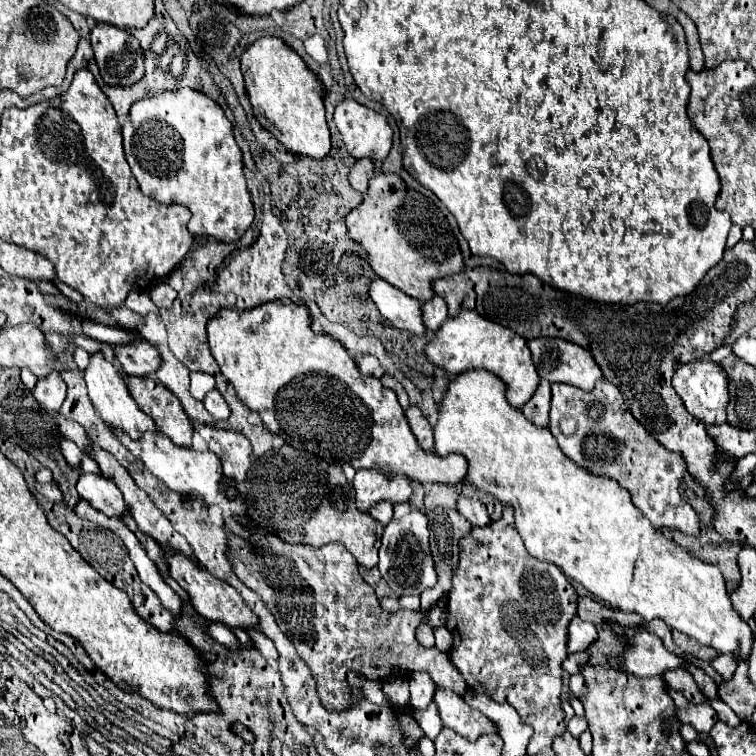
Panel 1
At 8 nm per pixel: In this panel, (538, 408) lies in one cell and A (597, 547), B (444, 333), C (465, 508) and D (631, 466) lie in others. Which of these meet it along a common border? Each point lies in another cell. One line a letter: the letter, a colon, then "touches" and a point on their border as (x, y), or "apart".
A: touches (531, 420)
B: touches (532, 395)
C: apart
D: touches (549, 405)

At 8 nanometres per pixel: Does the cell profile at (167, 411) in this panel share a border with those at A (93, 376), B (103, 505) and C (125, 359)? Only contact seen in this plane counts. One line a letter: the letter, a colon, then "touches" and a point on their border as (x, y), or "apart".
A: touches (138, 404)
B: apart
C: touches (136, 375)

